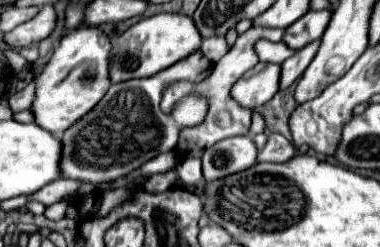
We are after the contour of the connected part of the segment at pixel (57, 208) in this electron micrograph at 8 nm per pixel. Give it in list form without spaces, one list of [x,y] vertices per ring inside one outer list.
[[[56,202],[56,204],[52,204],[52,206],[46,208],[44,216],[50,218],[50,220],[60,220],[60,218],[64,218],[64,212],[66,212],[68,206],[70,206],[70,204],[66,204],[66,202]]]

